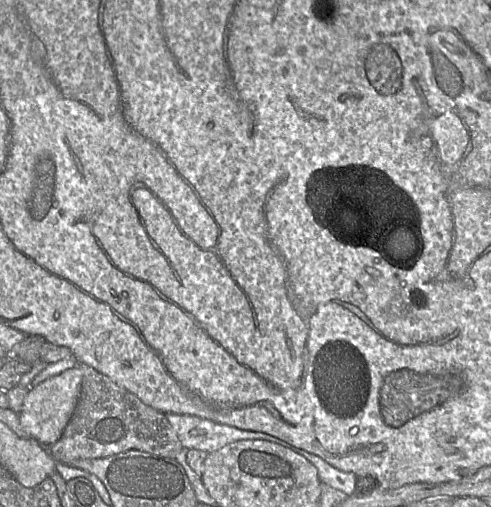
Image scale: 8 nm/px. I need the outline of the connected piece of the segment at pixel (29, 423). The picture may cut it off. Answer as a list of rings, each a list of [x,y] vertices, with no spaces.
[[[79,365],[52,376],[27,393],[19,420],[28,437],[44,447],[50,447],[62,436],[80,398],[83,372]]]

